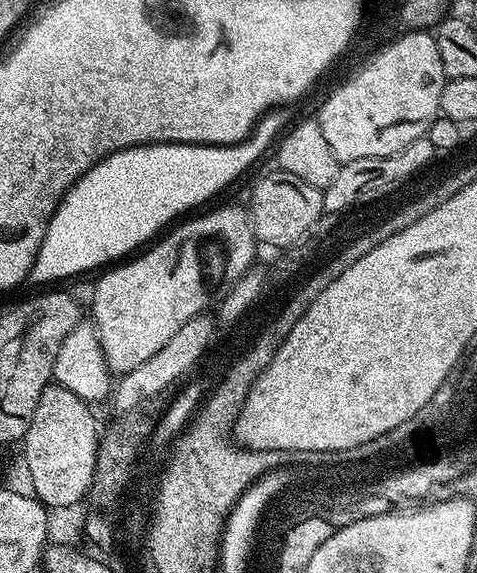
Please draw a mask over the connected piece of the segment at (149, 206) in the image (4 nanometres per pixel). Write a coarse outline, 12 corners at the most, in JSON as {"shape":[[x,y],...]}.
{"shape":[[139,145],[98,161],[51,217],[49,283],[134,254],[266,151]]}

